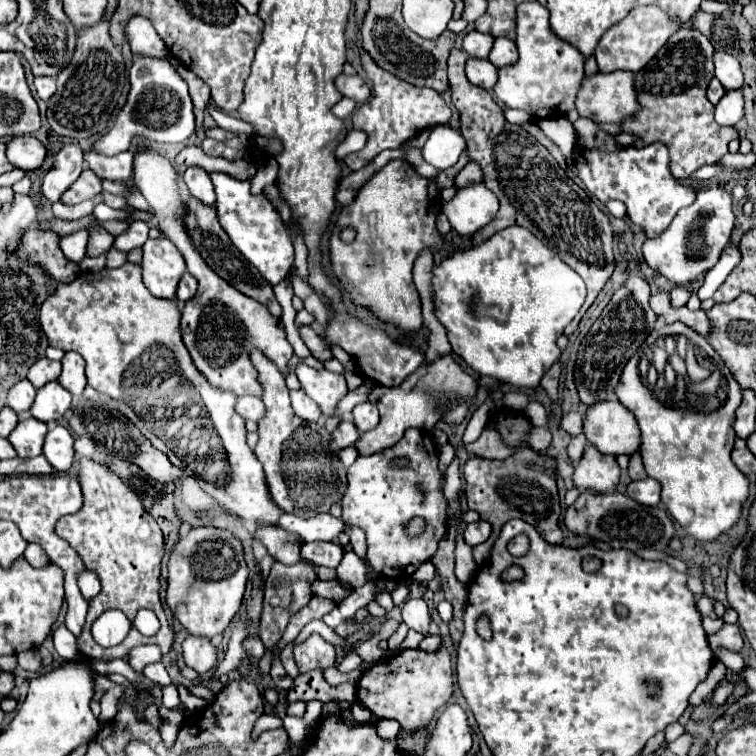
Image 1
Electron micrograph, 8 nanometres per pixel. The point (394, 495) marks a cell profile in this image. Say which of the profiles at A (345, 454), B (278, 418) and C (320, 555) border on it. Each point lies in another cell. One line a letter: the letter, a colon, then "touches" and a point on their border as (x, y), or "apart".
A: touches (353, 462)
B: touches (345, 485)
C: touches (340, 560)

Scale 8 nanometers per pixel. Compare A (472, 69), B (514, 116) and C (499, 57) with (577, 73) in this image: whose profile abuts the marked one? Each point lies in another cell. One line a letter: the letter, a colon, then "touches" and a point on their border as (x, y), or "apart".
A: touches (497, 80)
B: touches (521, 109)
C: touches (517, 57)

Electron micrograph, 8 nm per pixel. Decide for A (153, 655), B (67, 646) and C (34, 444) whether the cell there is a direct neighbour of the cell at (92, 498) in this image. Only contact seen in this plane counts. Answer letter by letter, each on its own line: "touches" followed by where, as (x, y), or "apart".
A: touches (146, 644)
B: touches (77, 647)
C: apart

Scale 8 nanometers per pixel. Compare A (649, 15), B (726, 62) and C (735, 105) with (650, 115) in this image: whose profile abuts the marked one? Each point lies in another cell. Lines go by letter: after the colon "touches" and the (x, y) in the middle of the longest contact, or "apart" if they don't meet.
A: touches (658, 51)
B: touches (713, 62)
C: touches (720, 123)

